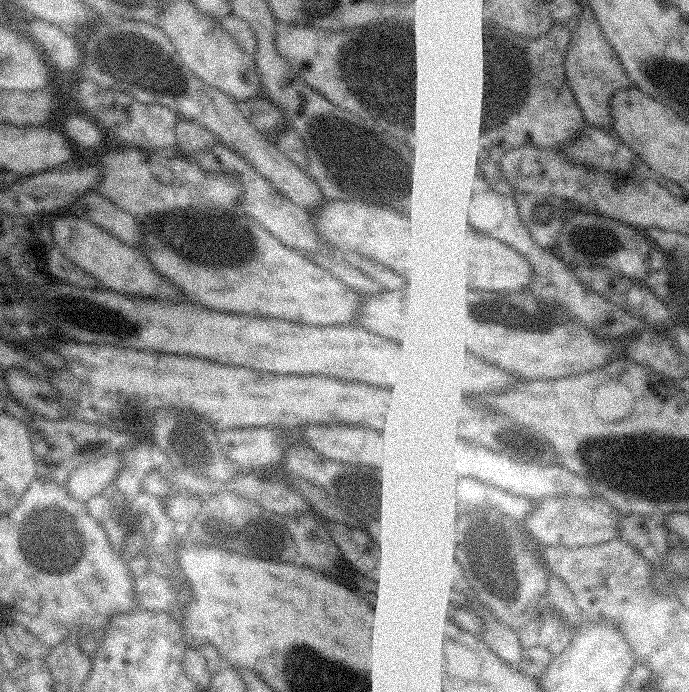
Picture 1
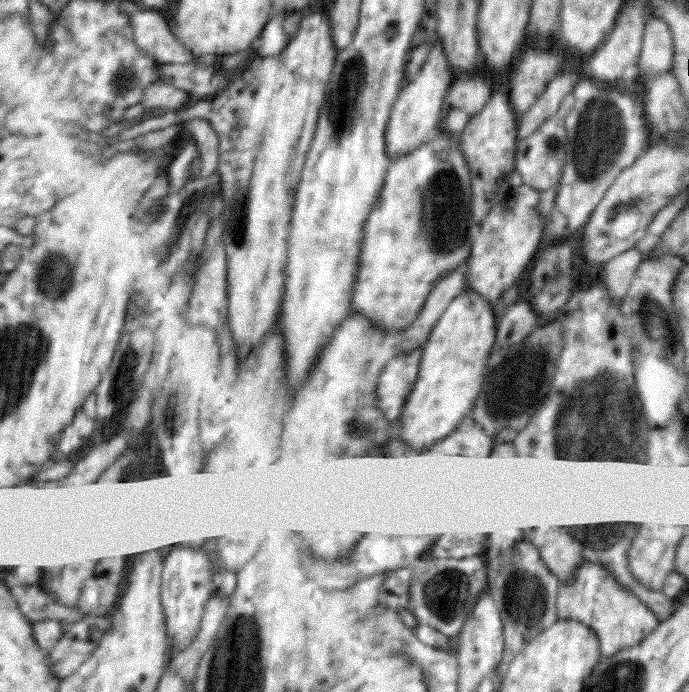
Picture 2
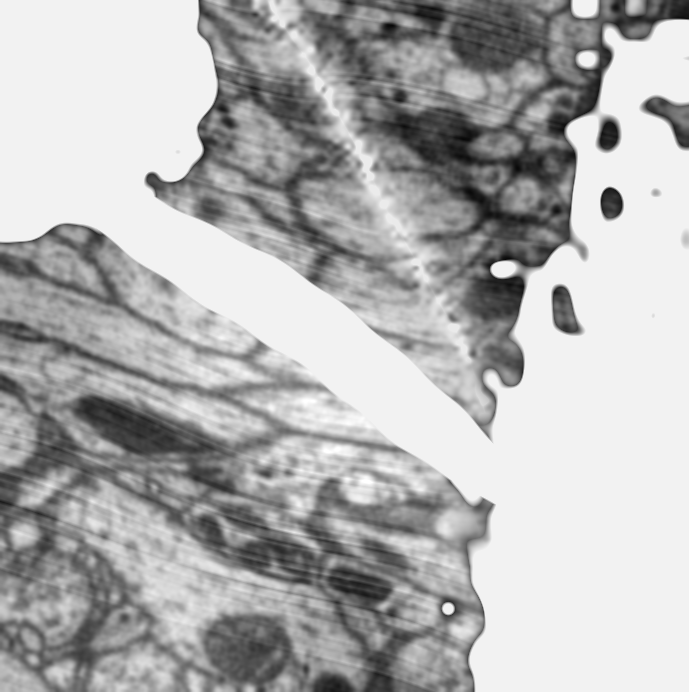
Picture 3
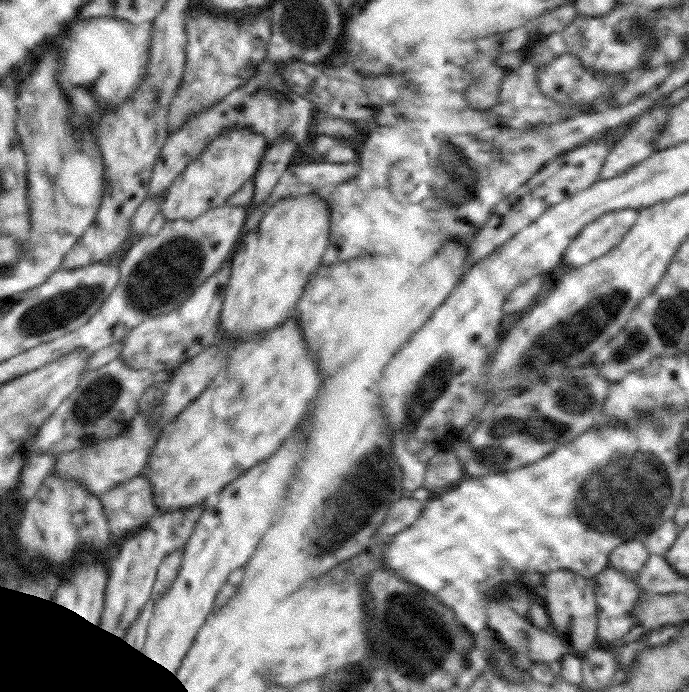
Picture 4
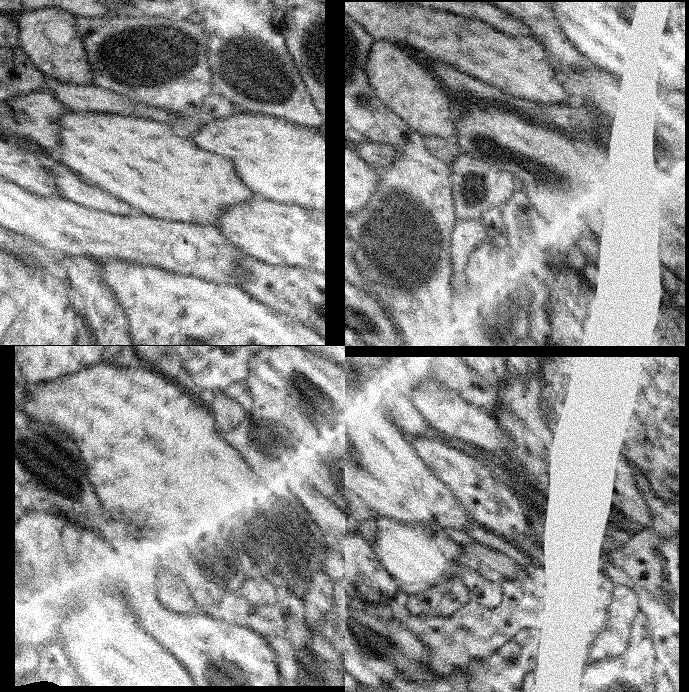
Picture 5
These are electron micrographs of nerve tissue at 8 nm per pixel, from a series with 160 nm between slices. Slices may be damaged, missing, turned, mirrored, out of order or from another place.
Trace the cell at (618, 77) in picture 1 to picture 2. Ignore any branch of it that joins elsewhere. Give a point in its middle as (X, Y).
(594, 597)

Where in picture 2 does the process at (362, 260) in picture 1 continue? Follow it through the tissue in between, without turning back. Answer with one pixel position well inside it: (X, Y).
(395, 383)

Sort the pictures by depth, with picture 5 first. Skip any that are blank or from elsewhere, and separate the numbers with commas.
5, 4, 3, 2, 1

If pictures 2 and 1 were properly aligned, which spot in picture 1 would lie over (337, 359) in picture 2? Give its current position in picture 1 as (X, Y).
(356, 325)

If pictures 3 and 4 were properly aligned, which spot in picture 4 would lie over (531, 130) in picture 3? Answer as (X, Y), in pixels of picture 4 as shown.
(286, 93)

